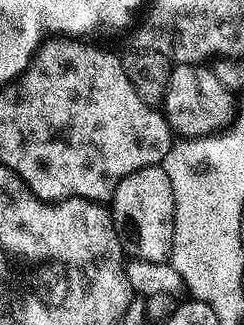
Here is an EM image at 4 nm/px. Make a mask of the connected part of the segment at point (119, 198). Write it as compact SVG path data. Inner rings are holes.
M163 165L147 166L138 172L130 172L130 176L123 178L112 194L110 209L120 241L132 258L151 262L166 262L171 259L176 209L170 176L166 176Z

